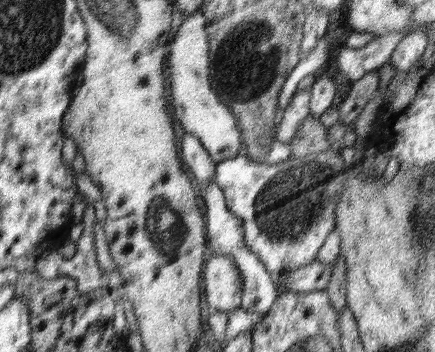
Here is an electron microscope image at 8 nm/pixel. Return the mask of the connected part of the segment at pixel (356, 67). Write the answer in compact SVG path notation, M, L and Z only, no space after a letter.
M398 31L383 37L375 36L362 48L343 48L335 61L338 71L351 82L358 81L368 72L378 71L391 60L392 52L404 37L405 32Z

